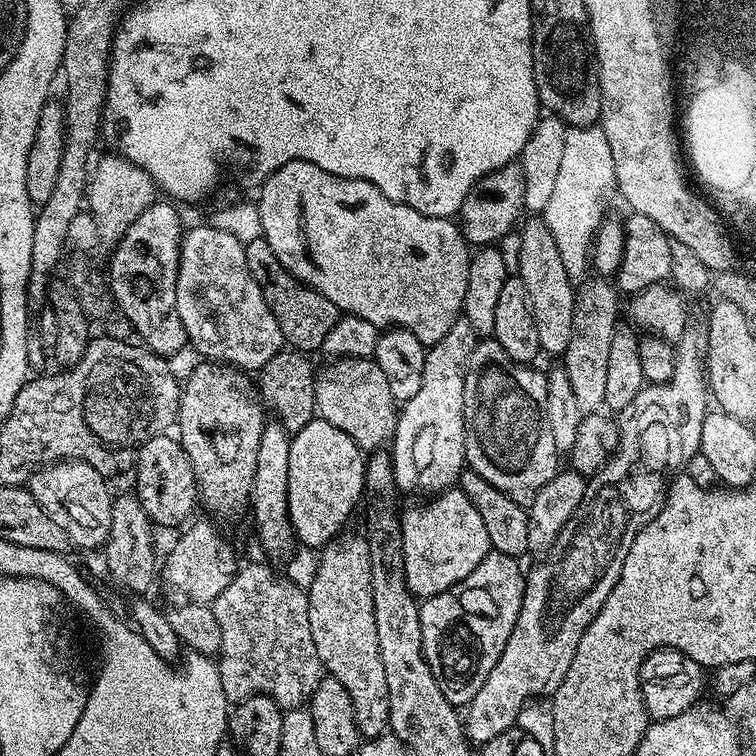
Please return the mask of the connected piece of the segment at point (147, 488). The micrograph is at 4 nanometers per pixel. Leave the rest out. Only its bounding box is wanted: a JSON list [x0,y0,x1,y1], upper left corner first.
[134,434,198,528]

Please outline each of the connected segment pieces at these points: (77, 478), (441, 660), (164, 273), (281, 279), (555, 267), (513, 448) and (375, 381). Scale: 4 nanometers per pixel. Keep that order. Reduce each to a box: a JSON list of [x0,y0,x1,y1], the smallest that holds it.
[[28,460,113,549],[420,550,525,706],[106,202,189,358],[244,239,341,354],[518,218,574,354],[464,338,558,505],[316,358,398,454]]

